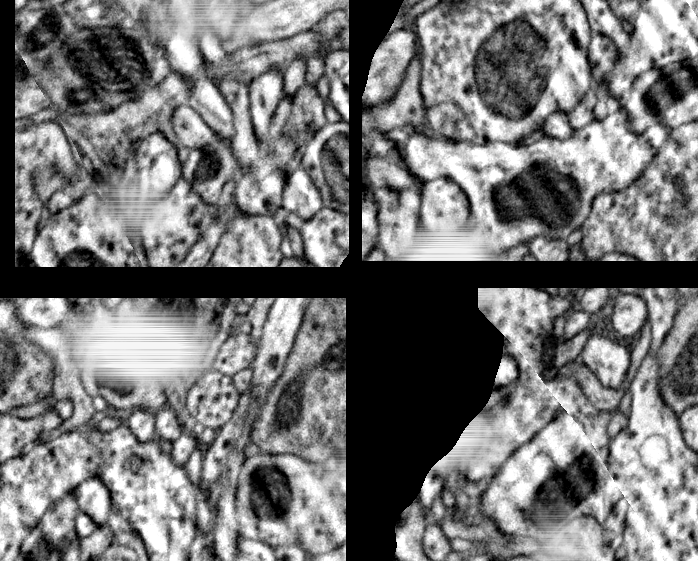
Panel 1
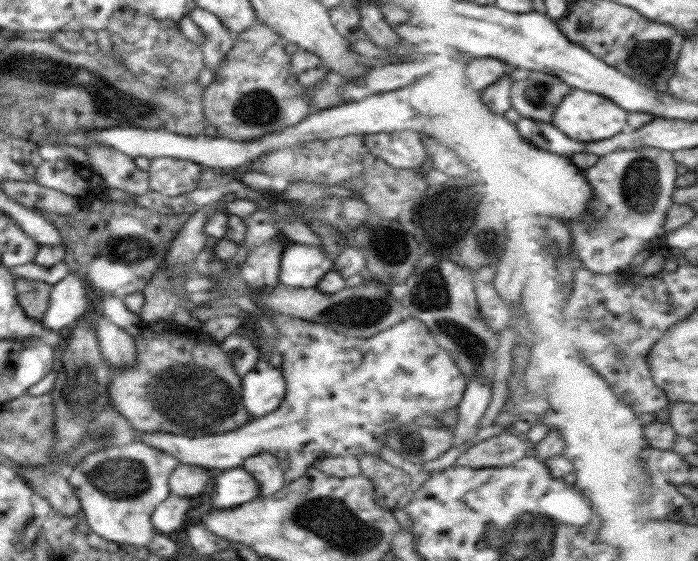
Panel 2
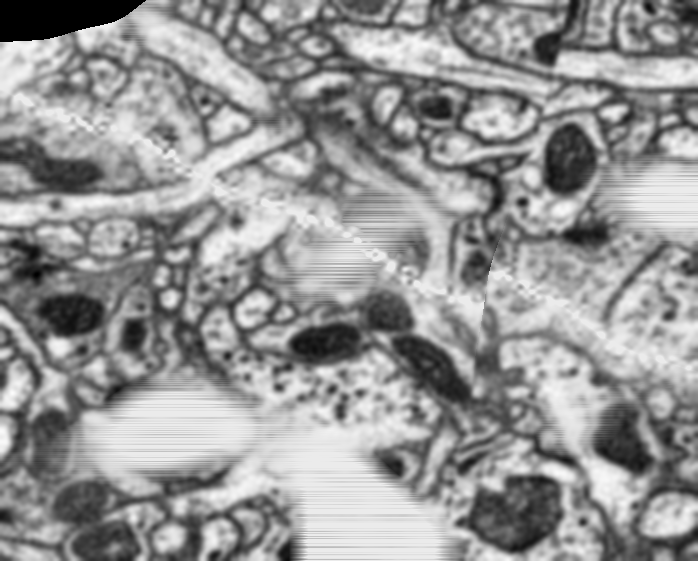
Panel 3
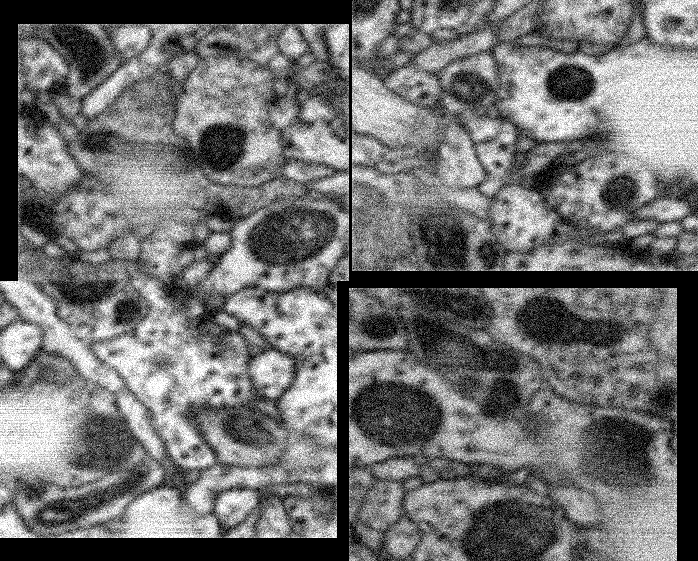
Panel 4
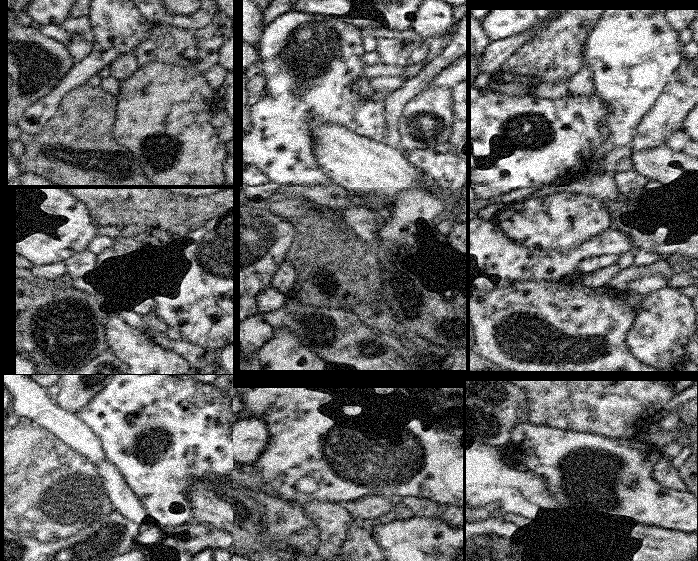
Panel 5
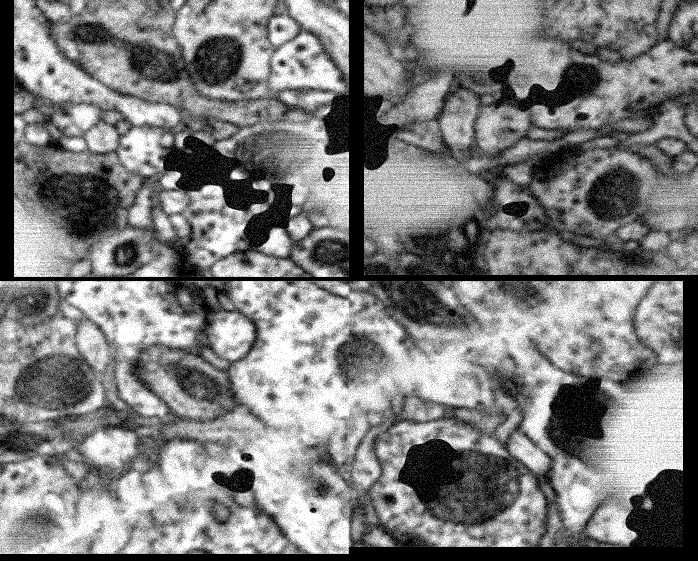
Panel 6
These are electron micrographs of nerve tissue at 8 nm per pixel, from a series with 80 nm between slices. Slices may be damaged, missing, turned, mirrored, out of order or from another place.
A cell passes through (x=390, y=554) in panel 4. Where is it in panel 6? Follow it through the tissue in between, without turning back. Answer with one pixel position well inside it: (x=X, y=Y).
(x=365, y=471)

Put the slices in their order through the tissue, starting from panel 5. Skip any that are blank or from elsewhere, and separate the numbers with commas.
5, 4, 6, 1, 3, 2

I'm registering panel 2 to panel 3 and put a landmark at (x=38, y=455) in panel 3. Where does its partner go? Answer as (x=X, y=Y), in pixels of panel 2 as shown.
(x=67, y=381)

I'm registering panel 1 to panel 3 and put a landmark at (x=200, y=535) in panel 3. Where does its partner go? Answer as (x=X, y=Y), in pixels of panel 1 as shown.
(x=620, y=349)

